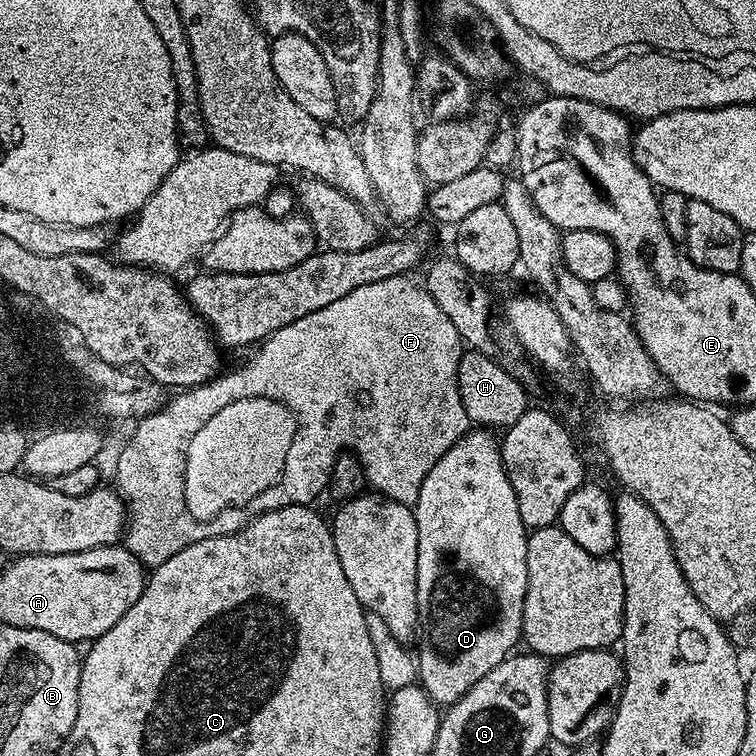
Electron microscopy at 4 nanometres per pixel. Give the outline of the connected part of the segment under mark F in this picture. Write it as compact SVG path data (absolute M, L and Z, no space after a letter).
M407 275L395 276L382 282L370 282L370 286L358 286L358 290L350 290L346 298L338 298L338 302L322 306L322 310L314 310L314 314L306 314L306 318L298 318L298 322L282 326L282 330L265 338L255 349L257 352L241 368L232 368L229 372L221 371L207 384L198 384L173 395L164 407L133 427L136 429L133 430L132 437L125 442L124 449L116 456L114 488L126 501L123 547L131 550L145 569L157 568L159 564L166 562L166 558L199 540L232 535L244 527L254 514L295 504L311 505L312 499L320 491L323 493L327 489L328 476L340 453L352 453L360 460L367 483L379 495L399 504L415 506L426 474L430 474L434 462L438 462L438 458L442 458L442 454L446 454L446 450L450 450L454 442L461 440L470 431L470 421L460 401L458 366L462 355L462 341L458 330L454 330L450 318L446 318L446 314L438 310L434 298L419 283L411 284L408 279Z

